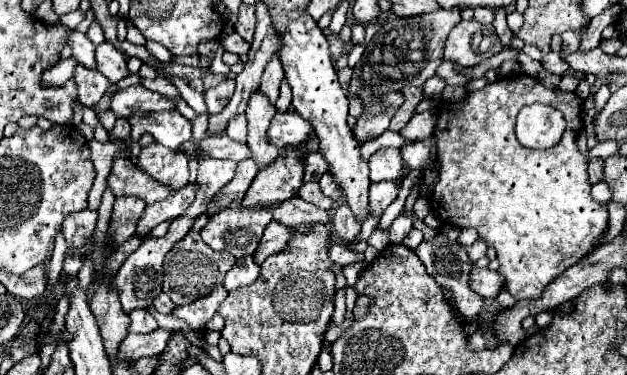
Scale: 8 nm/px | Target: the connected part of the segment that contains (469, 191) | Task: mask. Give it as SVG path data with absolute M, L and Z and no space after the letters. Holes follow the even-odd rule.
M518 75L518 77L512 77L512 79L500 79L500 81L494 81L494 83L488 83L484 89L480 91L472 91L468 93L468 97L460 103L452 103L452 109L440 109L440 117L438 117L438 125L436 125L436 139L438 139L438 161L442 165L440 169L440 181L436 183L434 191L432 191L432 207L438 215L442 215L442 221L446 223L452 223L454 227L474 227L480 237L488 243L488 247L494 247L496 253L498 253L498 261L500 261L500 269L498 273L502 277L506 277L506 291L512 293L514 299L540 299L546 285L550 285L558 275L562 275L568 267L576 265L578 261L582 261L588 253L592 253L606 229L608 229L608 209L606 205L598 203L592 199L590 195L590 181L588 181L588 157L586 153L582 153L578 147L576 147L576 135L580 131L580 125L582 125L582 99L576 95L576 93L566 93L566 91L550 91L546 89L544 85L540 85L536 79L528 77L528 75ZM532 103L544 103L544 105L552 105L556 109L560 109L564 113L564 119L566 119L566 133L560 141L560 145L556 145L554 149L522 149L522 145L518 145L518 139L514 135L514 125L516 125L516 115L522 107L526 105L532 105Z

